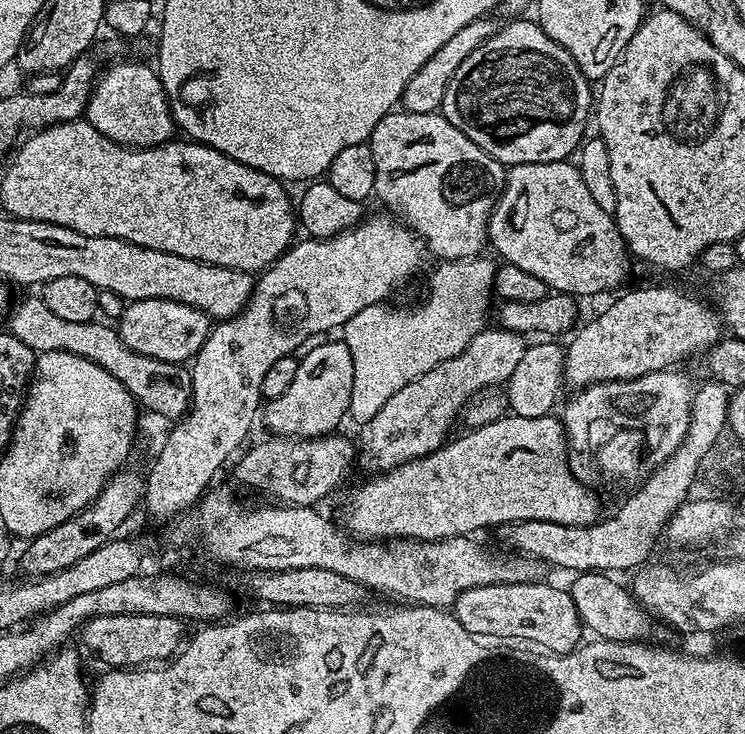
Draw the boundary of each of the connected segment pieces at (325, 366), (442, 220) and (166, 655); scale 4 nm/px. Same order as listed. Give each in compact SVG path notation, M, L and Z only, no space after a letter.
M343 339L328 340L325 344L313 343L305 356L299 357L298 374L294 374L294 382L290 382L286 394L267 401L262 408L262 424L269 429L269 433L277 436L294 436L307 438L310 436L327 436L335 433L336 428L348 416L350 406L350 390L354 390L354 358L350 358L350 350L345 346Z
M403 110L387 112L382 118L382 122L378 122L378 126L374 126L370 137L370 147L374 154L374 166L376 167L375 199L380 199L388 207L385 209L391 215L407 224L422 241L423 247L427 251L429 248L440 260L467 260L475 258L485 251L484 248L488 244L488 217L492 215L492 207L496 205L496 199L504 190L505 165L497 162L490 154L486 154L486 150L482 150L474 142L470 142L470 138L466 138L466 134L462 134L462 130L455 128L439 111L426 114L414 114Z
M134 614L133 616L94 616L79 629L78 637L84 643L83 651L96 652L112 668L152 666L177 655L185 639L185 621L179 616Z

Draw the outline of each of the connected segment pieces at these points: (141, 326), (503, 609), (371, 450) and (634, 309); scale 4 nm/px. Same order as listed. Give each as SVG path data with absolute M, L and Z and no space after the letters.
M166 298L134 300L124 305L118 321L122 342L138 354L158 358L162 362L184 364L191 361L206 342L210 331L210 317L194 306Z
M544 583L495 584L462 590L455 602L454 614L470 634L494 636L505 642L527 642L548 654L567 654L581 643L580 635L585 635L586 629L580 623L571 591Z
M488 326L472 339L462 354L434 366L434 370L426 370L422 378L406 382L406 386L402 386L398 394L393 394L370 422L359 425L358 456L362 464L364 460L365 466L376 468L372 470L377 473L387 472L389 468L439 450L449 439L452 423L461 419L464 406L472 397L493 386L507 385L525 347L526 340L521 333Z
M664 284L657 288L636 288L618 297L566 344L565 381L579 390L607 380L642 378L642 374L675 369L679 360L694 355L699 348L711 348L722 338L722 321L717 309L705 300Z

